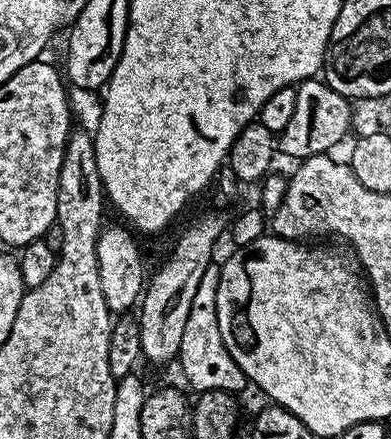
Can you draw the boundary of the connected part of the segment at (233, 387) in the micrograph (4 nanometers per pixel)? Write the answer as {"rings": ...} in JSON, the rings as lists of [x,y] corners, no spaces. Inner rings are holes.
{"rings":[[[213,261],[206,267],[198,283],[198,290],[194,293],[190,316],[186,319],[185,332],[182,333],[178,364],[180,363],[187,381],[195,387],[195,392],[224,391],[236,395],[248,387],[248,380],[230,355],[221,335],[221,329],[218,328],[217,291],[220,277],[220,263]]]}

